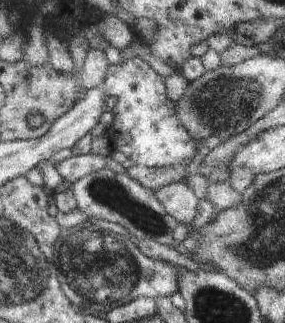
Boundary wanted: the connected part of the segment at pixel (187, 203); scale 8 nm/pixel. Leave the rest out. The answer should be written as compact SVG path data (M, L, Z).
M177 182L156 190L156 198L167 207L168 214L180 224L188 225L198 216L198 196L185 182Z

